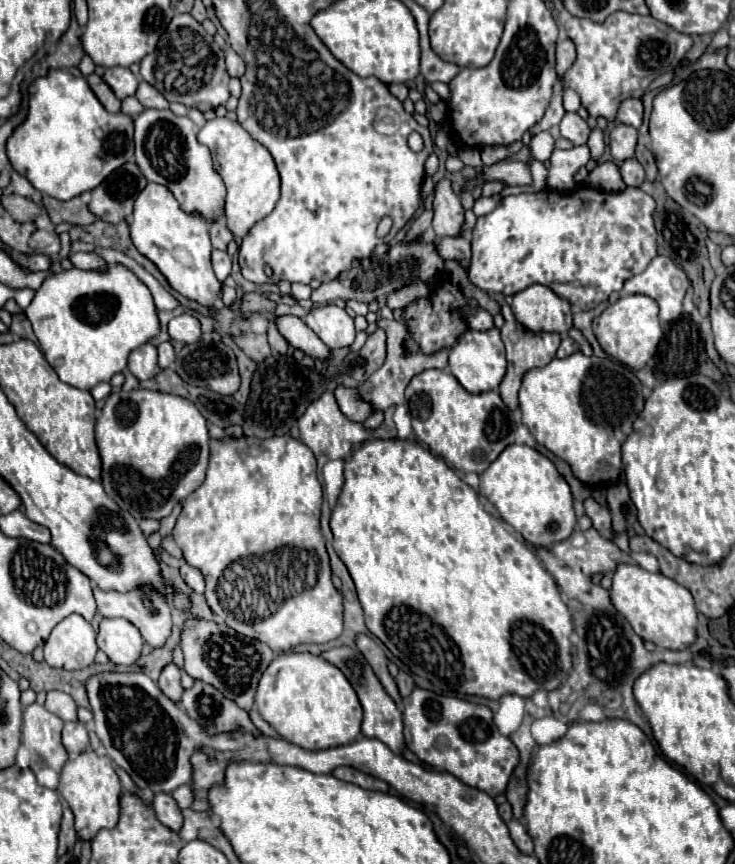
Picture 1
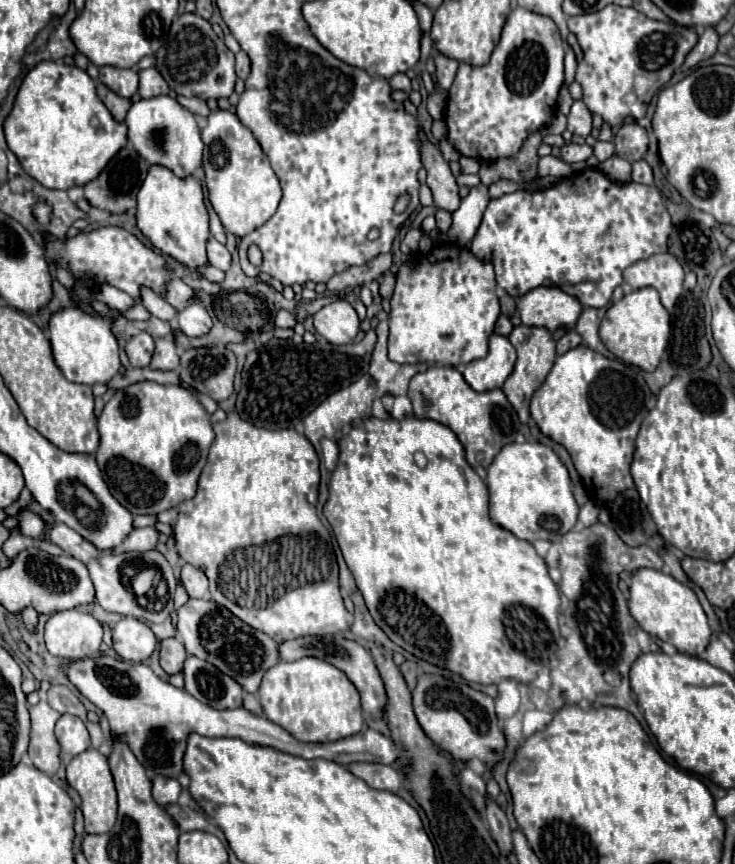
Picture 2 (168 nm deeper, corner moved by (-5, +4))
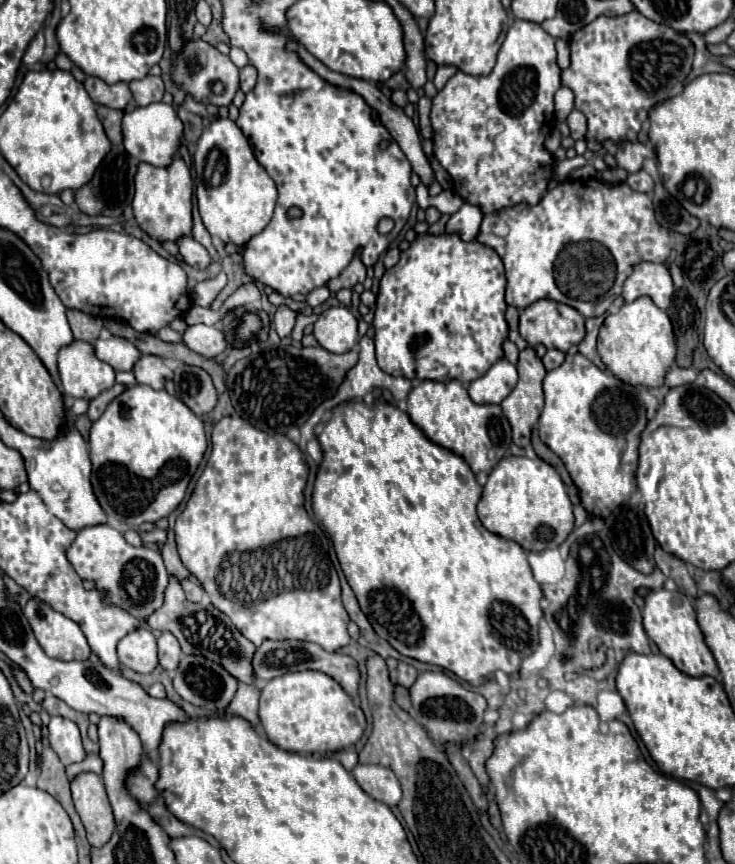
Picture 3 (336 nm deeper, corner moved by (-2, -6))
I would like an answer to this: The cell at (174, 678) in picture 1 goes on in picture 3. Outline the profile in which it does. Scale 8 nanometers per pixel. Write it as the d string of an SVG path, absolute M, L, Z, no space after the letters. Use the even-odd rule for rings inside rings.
M161 632L157 638L157 646L159 646L159 664L161 668L165 668L167 672L173 672L179 666L181 660L181 648L177 638L171 632Z

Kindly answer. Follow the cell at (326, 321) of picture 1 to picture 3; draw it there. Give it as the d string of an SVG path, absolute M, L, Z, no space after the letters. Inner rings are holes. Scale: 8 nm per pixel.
M331 306L317 316L313 336L329 352L349 352L358 344L358 320L349 308Z

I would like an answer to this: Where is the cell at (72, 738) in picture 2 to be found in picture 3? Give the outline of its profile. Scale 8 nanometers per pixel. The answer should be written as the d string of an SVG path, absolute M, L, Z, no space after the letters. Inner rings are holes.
M53 716L49 722L49 742L51 748L57 752L61 762L73 764L81 762L85 758L85 750L81 744L79 728L75 722L63 718L63 716Z

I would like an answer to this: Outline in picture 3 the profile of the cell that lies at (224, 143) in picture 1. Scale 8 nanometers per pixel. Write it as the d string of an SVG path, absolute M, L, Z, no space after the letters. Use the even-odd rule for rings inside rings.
M221 118L203 130L197 140L193 166L197 168L195 186L199 214L211 236L221 238L225 244L245 246L271 222L277 186L265 168L255 160L249 140L233 120Z

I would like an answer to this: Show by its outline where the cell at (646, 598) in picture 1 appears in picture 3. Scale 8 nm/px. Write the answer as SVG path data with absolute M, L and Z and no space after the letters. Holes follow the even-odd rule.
M665 588L653 590L645 596L645 608L643 608L643 628L647 636L659 646L659 650L687 676L699 678L699 676L713 676L717 678L719 668L717 662L707 648L703 634L699 630L695 608L681 592L669 592Z

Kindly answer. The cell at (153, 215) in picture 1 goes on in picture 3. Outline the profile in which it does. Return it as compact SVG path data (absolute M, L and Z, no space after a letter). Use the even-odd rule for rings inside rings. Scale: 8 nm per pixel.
M177 154L167 168L155 168L141 162L135 174L135 198L133 214L137 224L155 240L179 240L179 236L191 234L191 172L183 158Z

